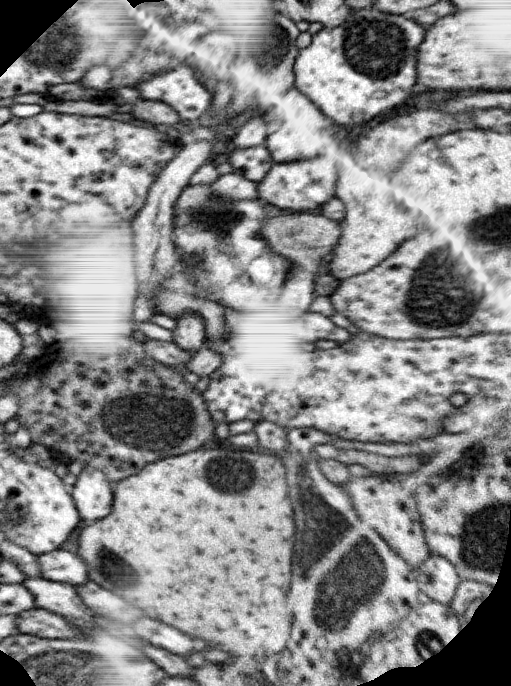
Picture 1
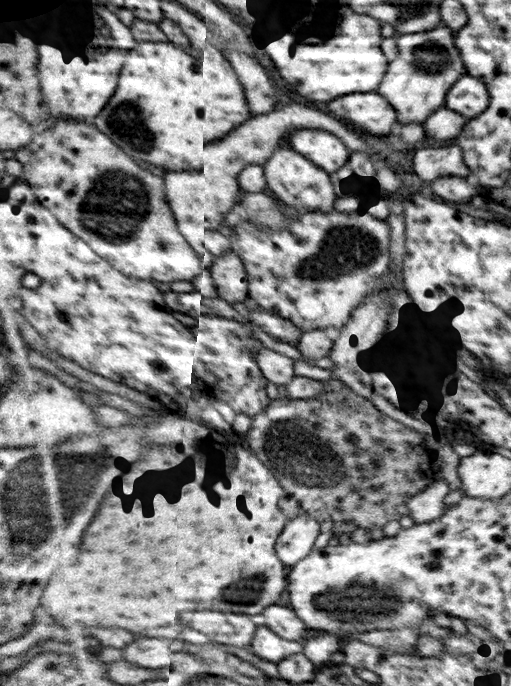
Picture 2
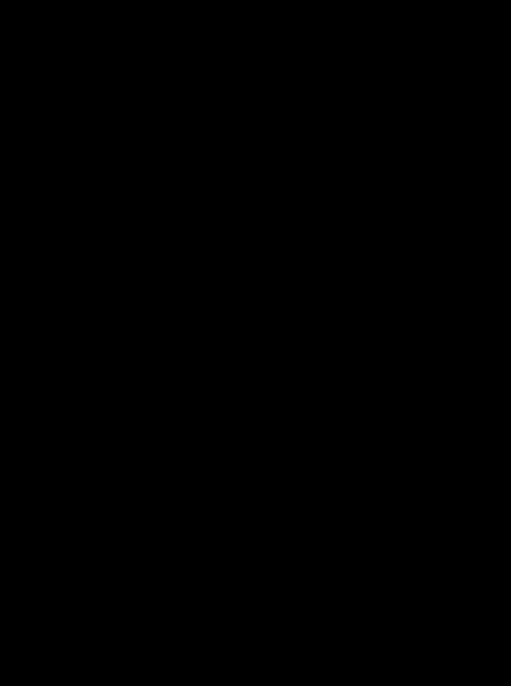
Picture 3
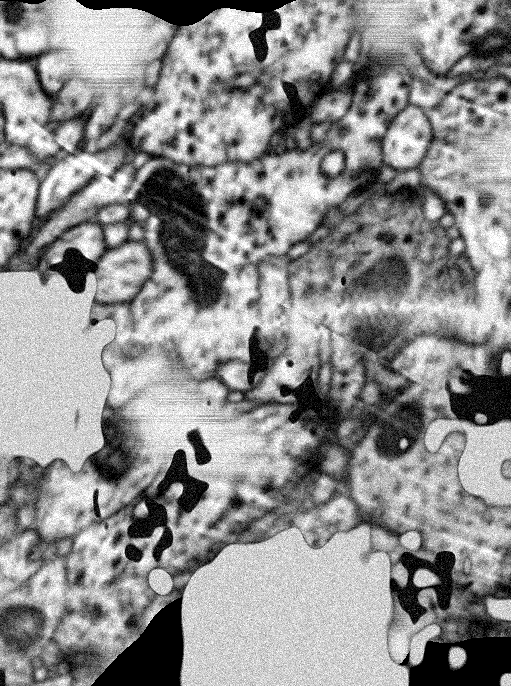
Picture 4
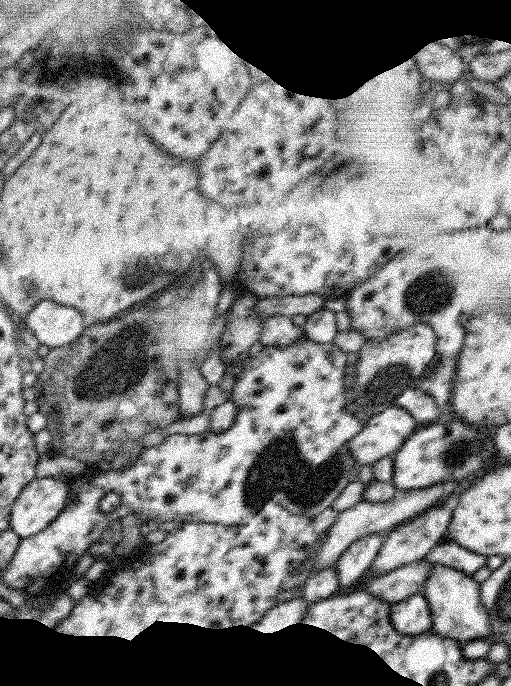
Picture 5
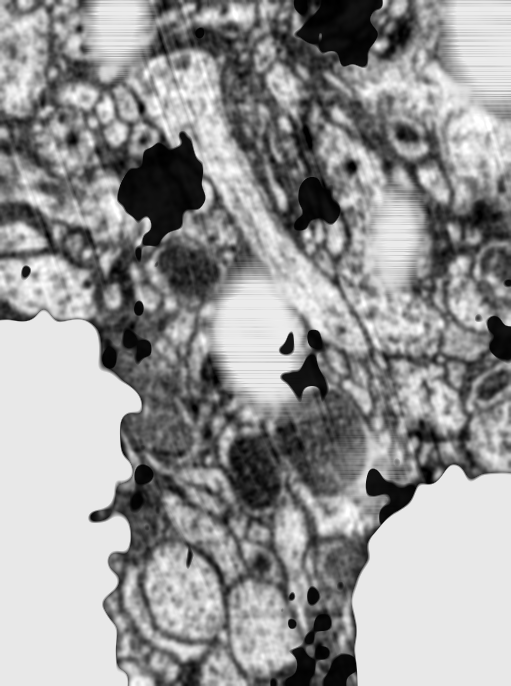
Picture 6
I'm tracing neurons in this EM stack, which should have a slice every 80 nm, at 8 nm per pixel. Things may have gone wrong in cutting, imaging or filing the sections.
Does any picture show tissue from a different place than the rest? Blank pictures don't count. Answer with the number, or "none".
6

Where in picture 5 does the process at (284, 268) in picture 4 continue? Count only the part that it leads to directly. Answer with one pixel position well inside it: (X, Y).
(191, 392)

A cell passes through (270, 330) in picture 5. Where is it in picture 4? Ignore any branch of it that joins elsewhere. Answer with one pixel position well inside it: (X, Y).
(242, 377)

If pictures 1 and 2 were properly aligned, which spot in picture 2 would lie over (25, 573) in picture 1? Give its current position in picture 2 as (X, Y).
(296, 643)

